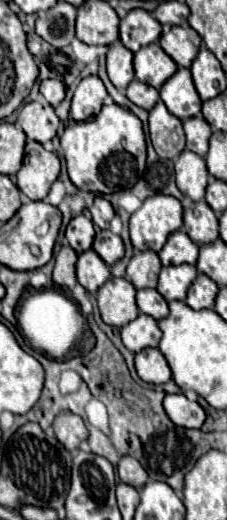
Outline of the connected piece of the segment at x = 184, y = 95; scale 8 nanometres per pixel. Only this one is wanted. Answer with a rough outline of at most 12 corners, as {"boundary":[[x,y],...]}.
{"boundary":[[179,68],[161,86],[167,110],[181,120],[201,112],[191,72]]}

